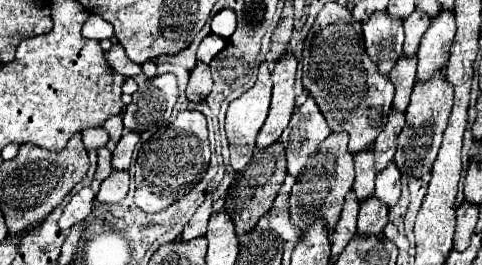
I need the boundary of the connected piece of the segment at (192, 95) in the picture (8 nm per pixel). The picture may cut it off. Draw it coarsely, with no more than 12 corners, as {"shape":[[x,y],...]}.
{"shape":[[197,63],[187,99],[199,103],[211,93],[209,65]]}

